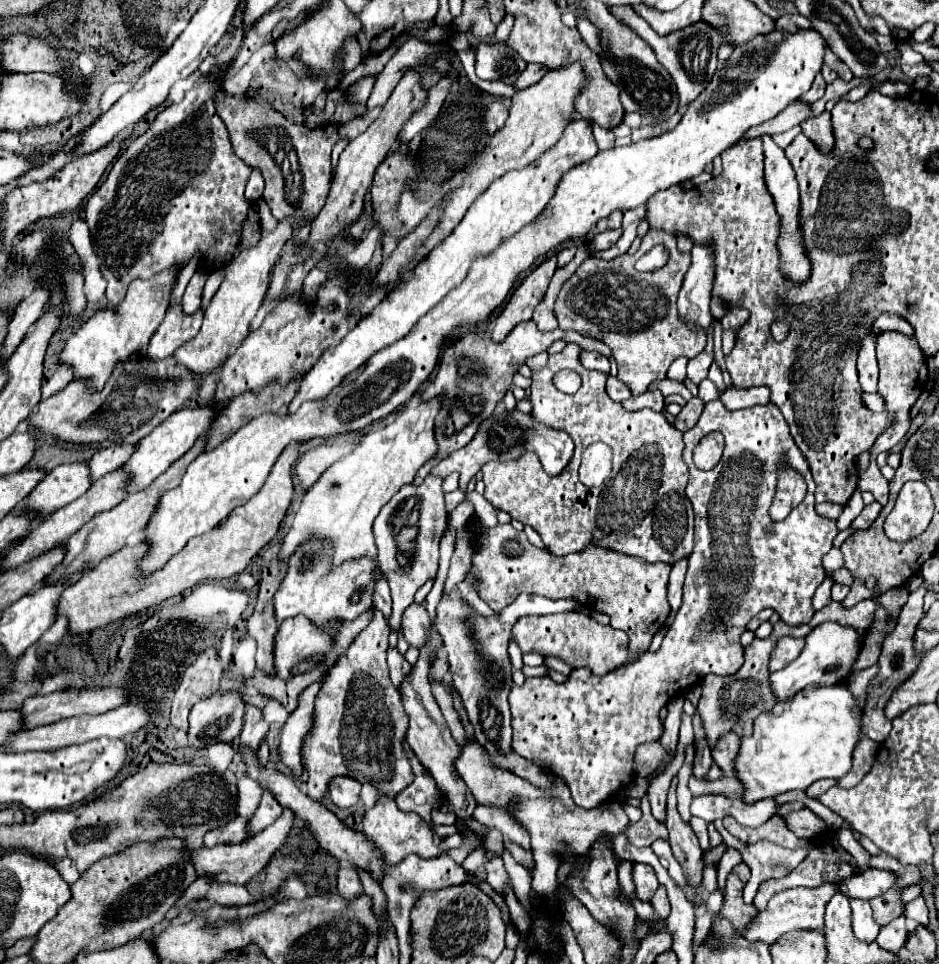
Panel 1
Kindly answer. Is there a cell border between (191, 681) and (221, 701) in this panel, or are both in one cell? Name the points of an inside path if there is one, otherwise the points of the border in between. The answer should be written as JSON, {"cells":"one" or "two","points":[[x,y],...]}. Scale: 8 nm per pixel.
{"cells":"two","points":[[187,732],[189,730],[189,715],[192,711],[192,706],[200,700],[209,698],[219,690]]}

